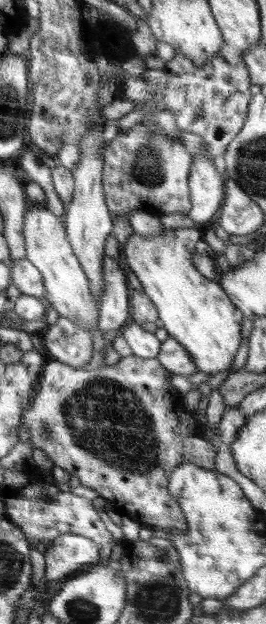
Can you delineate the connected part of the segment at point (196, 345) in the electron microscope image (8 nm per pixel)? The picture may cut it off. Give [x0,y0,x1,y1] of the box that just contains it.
[122,228,244,376]

